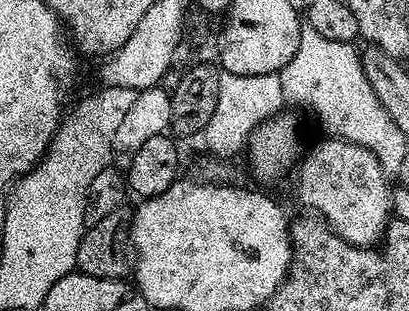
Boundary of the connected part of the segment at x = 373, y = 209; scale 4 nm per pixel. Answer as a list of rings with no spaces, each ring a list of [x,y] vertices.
[[[324,139],[306,160],[301,160],[302,180],[298,183],[298,191],[314,210],[311,212],[325,216],[330,230],[343,241],[353,247],[369,248],[383,238],[388,227],[386,210],[392,207],[392,187],[386,184],[387,172],[368,149],[344,139]]]

